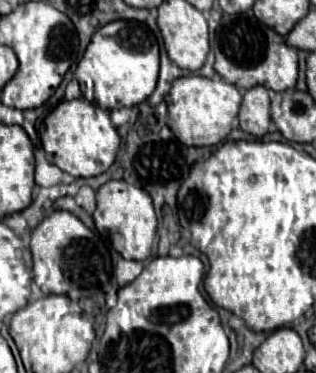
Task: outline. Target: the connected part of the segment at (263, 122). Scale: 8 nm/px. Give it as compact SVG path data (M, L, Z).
M253 86L243 94L239 124L241 130L253 136L263 136L269 128L269 92L263 86Z

